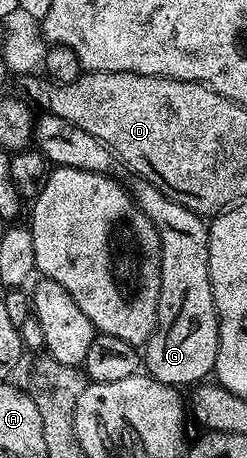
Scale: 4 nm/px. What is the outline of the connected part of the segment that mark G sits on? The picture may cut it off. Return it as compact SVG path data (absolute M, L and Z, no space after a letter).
M137 181L134 197L137 204L146 212L146 216L156 226L160 237L160 263L162 264L162 284L158 296L158 320L154 332L148 337L146 349L142 354L142 362L147 373L154 380L167 386L177 388L195 387L203 383L204 378L216 369L218 344L220 343L220 322L216 319L216 305L210 288L210 272L208 271L208 226L201 215L190 208L170 200L154 184Z

